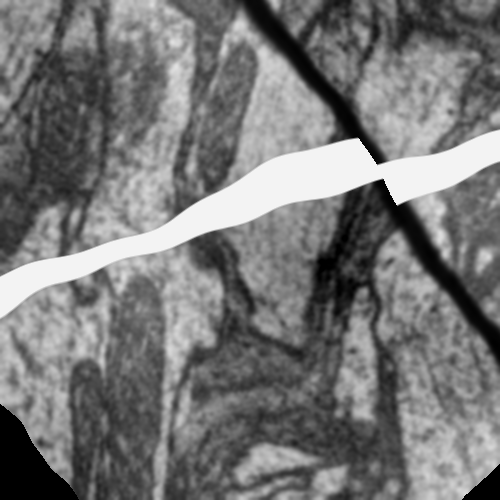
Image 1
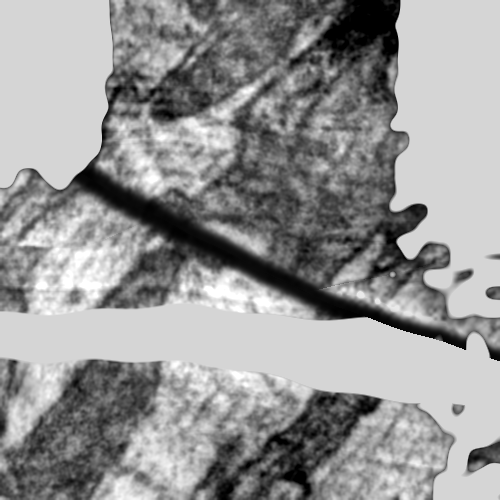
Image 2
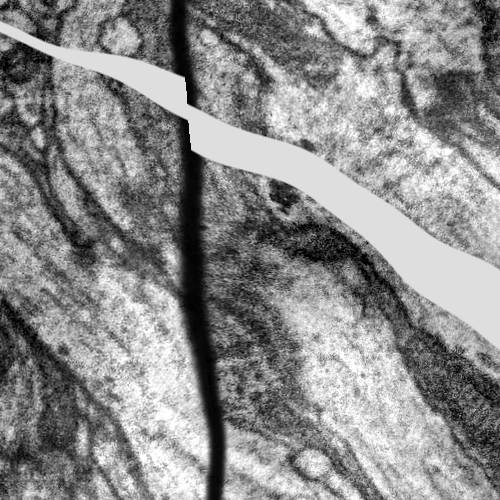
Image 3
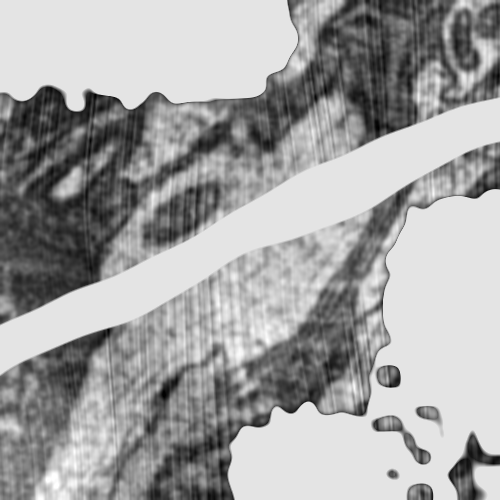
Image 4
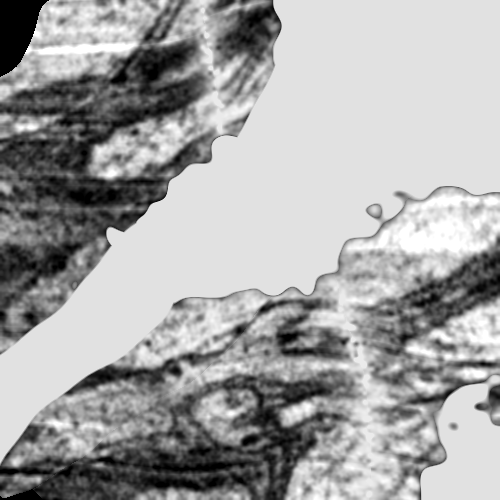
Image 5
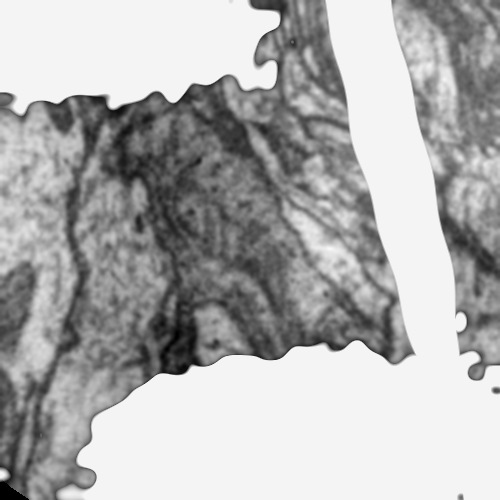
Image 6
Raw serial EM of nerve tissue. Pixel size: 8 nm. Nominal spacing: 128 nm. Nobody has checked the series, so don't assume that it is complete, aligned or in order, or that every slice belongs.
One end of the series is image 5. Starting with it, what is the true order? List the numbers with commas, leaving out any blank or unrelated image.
5, 4, 1, 2, 3, 6

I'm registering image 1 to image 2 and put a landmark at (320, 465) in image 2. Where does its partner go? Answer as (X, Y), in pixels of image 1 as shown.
(360, 50)

